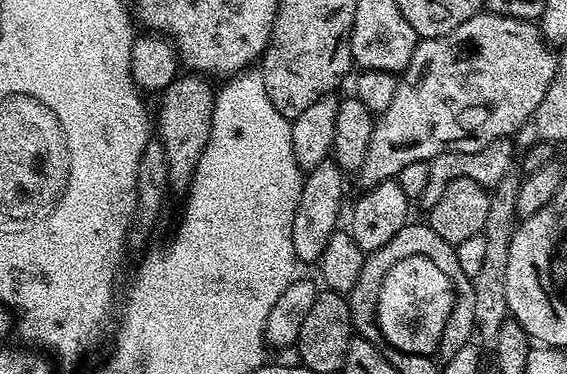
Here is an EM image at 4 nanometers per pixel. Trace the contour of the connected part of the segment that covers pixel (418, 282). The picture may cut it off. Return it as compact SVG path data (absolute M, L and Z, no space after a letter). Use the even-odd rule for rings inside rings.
M420 251L395 258L377 289L375 318L381 335L397 351L426 357L436 354L443 343L445 323L449 323L449 315L457 305L458 291L455 278L430 253Z

